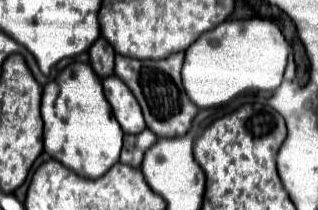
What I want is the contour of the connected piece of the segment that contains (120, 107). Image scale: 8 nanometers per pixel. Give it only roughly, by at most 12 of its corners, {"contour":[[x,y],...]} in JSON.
{"contour":[[118,76],[102,80],[104,96],[128,134],[146,128],[142,110]]}

